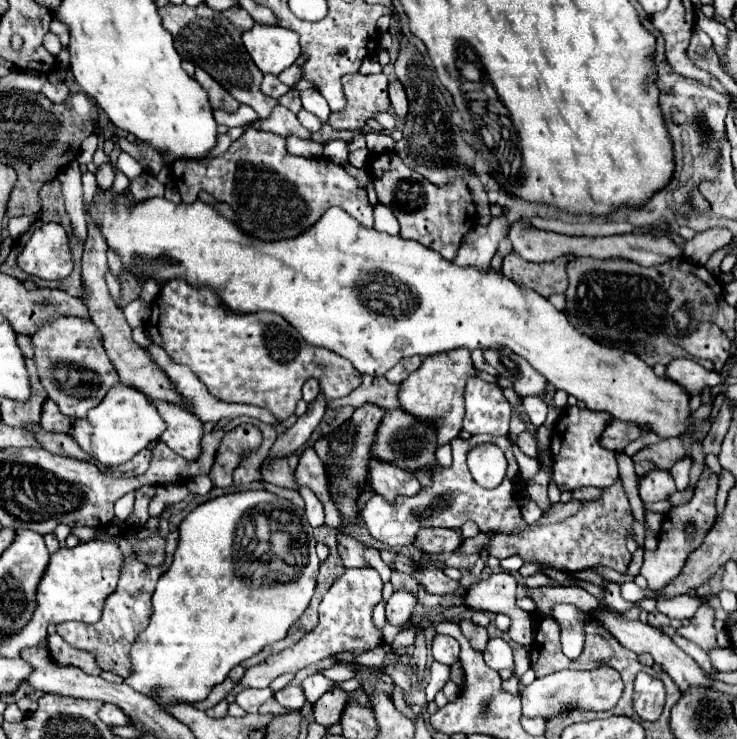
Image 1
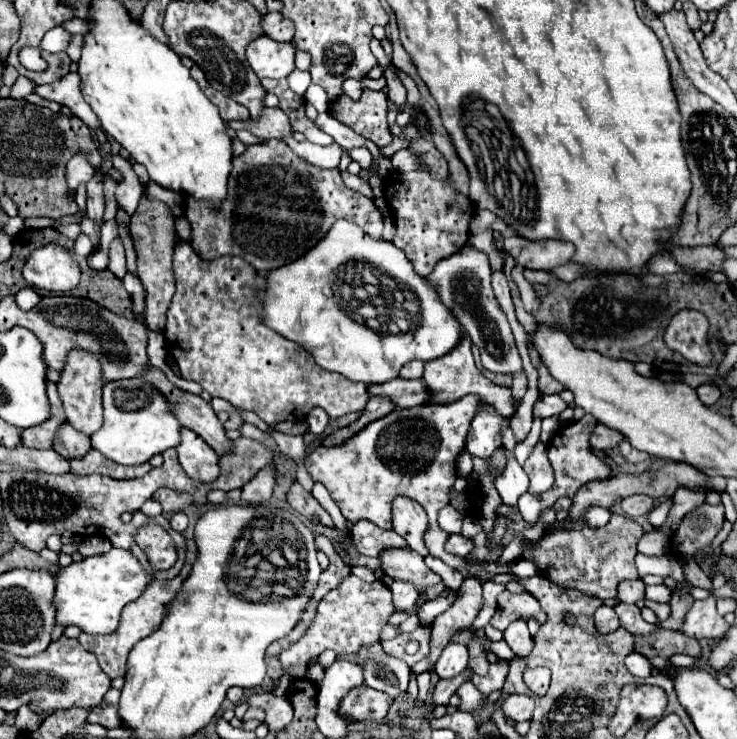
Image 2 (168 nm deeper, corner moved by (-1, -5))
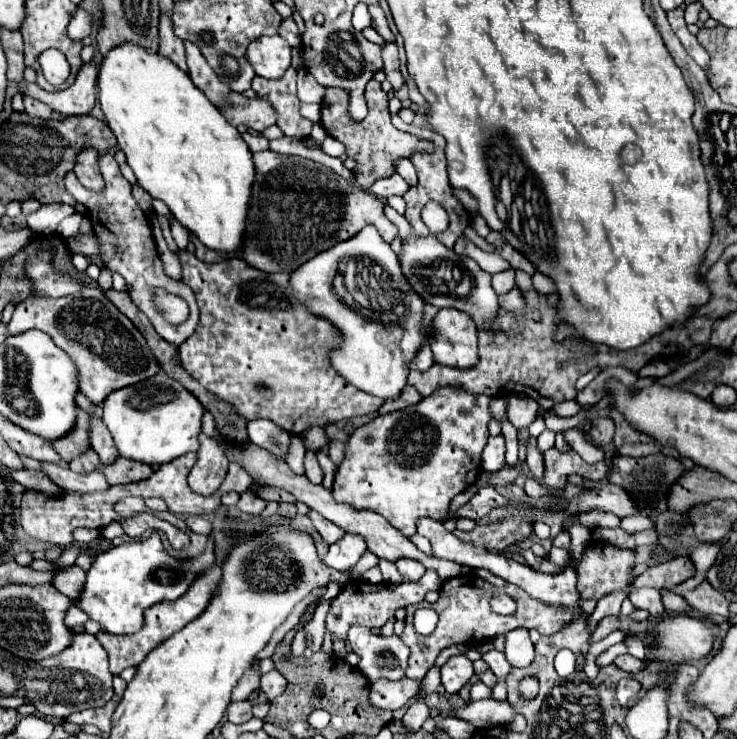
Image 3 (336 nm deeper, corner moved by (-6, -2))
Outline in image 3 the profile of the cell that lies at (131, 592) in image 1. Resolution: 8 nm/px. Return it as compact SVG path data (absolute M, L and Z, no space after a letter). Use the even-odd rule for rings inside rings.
M210 568L202 578L198 578L198 582L194 582L194 586L190 586L190 590L182 598L178 598L178 602L158 602L158 606L146 610L146 626L138 634L130 634L130 636L116 636L116 634L108 634L108 632L96 634L96 638L102 640L102 646L108 650L110 672L120 674L128 666L138 666L156 646L160 646L164 640L168 640L174 632L182 630L188 622L196 620L198 614L202 614L206 610L210 598L214 596L214 588L220 584L220 580L222 580L222 570Z

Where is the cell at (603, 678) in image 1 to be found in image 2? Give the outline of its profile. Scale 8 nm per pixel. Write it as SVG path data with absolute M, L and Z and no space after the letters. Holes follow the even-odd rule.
M511 695L503 703L503 713L515 721L529 721L535 711L535 701L529 695Z

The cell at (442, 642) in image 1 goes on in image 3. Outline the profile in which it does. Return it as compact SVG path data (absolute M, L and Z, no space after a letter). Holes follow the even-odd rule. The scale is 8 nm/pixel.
M458 654L452 656L442 668L440 668L440 676L442 676L442 686L446 688L448 694L458 694L462 686L468 684L468 680L472 678L474 670L472 670L472 662Z

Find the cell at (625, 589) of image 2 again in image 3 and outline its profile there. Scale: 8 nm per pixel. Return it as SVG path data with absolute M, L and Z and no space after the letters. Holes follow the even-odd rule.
M672 558L660 566L646 568L644 574L640 574L634 580L634 588L656 588L656 590L668 590L672 586L678 586L692 578L696 574L696 568L690 558Z

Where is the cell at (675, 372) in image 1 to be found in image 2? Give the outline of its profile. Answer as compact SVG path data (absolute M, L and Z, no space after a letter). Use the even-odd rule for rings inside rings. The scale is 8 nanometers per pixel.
M703 383L697 387L697 395L703 405L713 405L721 397L721 391L719 391L719 387L715 387L711 383Z

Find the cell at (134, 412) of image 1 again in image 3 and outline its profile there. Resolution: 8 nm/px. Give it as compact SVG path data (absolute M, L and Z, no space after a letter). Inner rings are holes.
M164 372L142 380L134 386L112 392L104 404L104 424L108 426L120 456L146 462L166 464L188 452L198 452L198 434L202 430L204 406L180 382Z

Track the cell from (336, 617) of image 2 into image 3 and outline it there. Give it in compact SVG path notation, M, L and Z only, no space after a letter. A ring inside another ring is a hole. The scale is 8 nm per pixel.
M426 570L426 574L416 582L402 582L402 584L370 584L364 580L352 580L348 582L340 594L332 600L326 626L330 634L336 634L338 638L346 640L350 626L366 626L366 628L382 628L398 608L406 608L408 604L416 604L424 600L424 594L430 590L440 590L442 580L434 570Z

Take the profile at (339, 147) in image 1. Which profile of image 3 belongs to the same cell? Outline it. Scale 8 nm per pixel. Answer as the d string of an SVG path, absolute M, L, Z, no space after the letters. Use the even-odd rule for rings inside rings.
M288 68L284 78L266 80L256 75L252 80L252 89L259 97L266 96L272 108L276 110L276 124L284 132L284 136L306 140L312 130L312 122L298 114L300 100L296 96L296 70Z

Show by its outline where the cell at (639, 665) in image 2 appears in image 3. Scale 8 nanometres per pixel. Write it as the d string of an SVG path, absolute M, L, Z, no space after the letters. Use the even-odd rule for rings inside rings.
M620 654L620 656L614 658L614 664L616 664L620 670L624 670L624 672L634 674L634 672L642 670L642 666L644 666L646 662L644 662L644 660L638 660L638 658L630 656L630 654Z

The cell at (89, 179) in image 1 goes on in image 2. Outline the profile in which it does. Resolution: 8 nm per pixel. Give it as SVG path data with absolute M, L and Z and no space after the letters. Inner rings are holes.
M80 233L73 247L74 253L87 257L93 248L93 243L84 233Z

